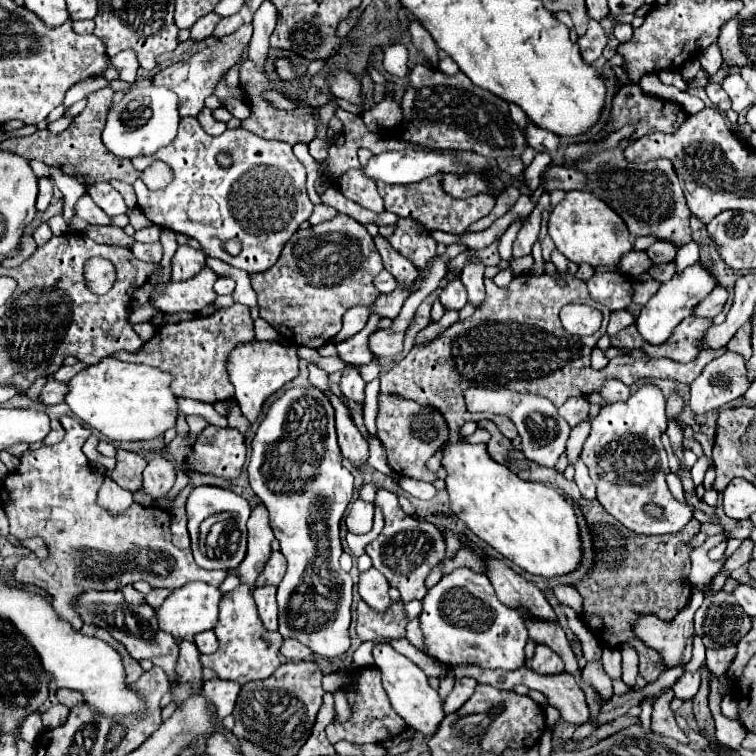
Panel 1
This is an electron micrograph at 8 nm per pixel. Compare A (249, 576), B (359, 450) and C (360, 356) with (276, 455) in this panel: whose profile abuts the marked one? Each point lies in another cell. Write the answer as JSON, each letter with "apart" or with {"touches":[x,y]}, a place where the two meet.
{"A":{"touches":[268,516]},"B":{"touches":[335,427]},"C":"apart"}

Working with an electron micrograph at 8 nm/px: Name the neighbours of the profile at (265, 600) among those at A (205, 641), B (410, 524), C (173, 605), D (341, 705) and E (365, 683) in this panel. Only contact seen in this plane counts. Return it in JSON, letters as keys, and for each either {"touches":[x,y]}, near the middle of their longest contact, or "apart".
{"A":"apart","B":"apart","C":"apart","D":"apart","E":"apart"}

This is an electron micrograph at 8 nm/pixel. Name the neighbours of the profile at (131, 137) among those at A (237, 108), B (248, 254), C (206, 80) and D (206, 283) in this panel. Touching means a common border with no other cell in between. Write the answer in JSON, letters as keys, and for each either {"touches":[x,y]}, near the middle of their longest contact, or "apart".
{"A":"apart","B":{"touches":[161,146]},"C":{"touches":[174,92]},"D":"apart"}

